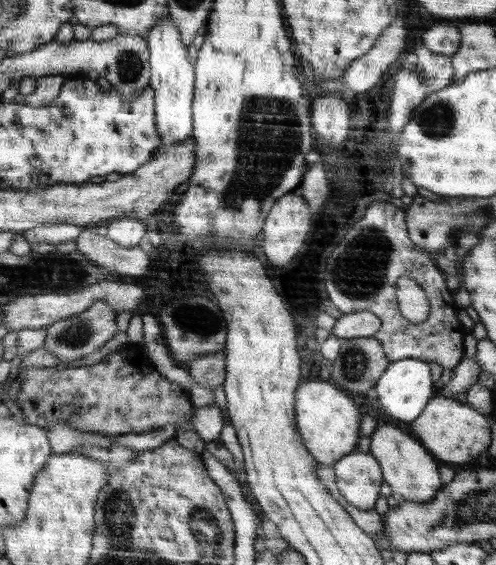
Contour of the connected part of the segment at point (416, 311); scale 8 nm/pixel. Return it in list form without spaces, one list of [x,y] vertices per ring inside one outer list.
[[[401,275],[396,281],[398,305],[406,319],[420,323],[428,317],[430,302],[424,290],[409,275]]]

